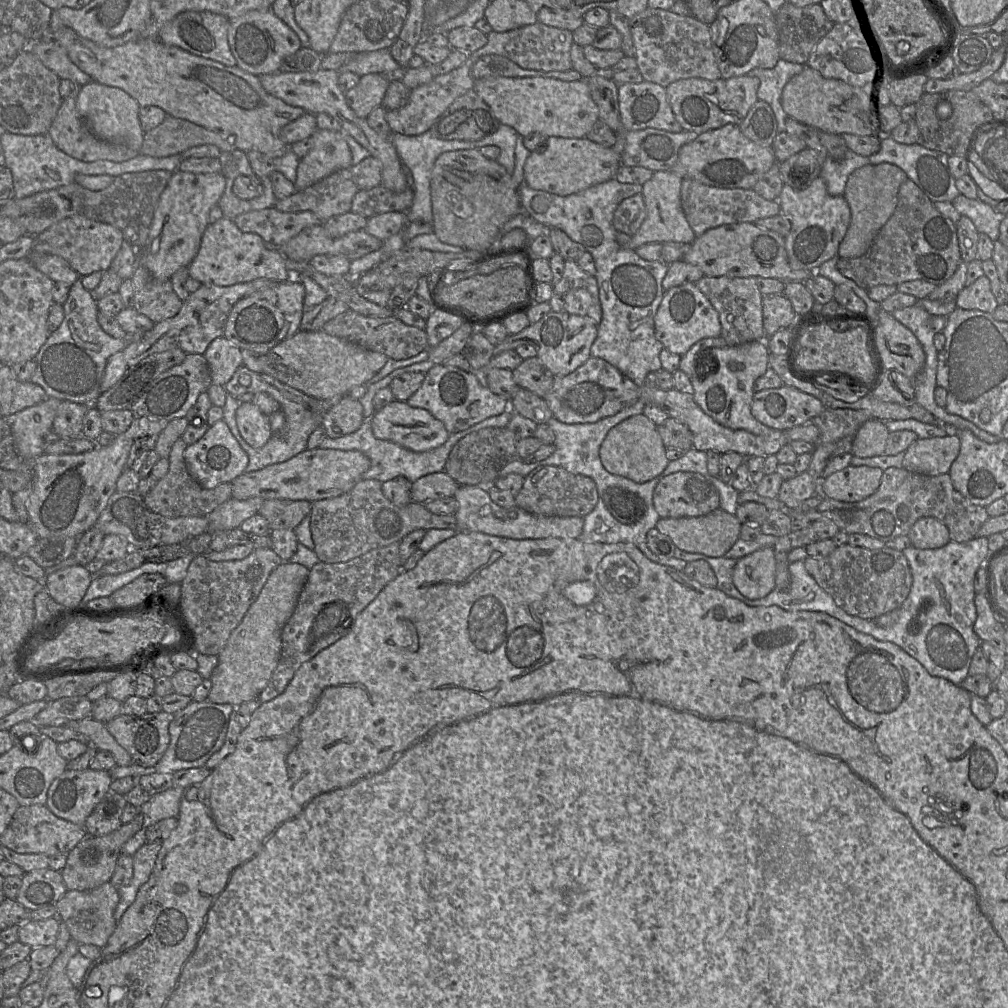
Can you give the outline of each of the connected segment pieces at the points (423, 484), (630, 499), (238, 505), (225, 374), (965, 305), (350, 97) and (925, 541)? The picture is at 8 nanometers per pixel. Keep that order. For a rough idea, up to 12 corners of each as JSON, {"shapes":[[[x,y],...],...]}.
{"shapes":[[[444,471],[411,484],[411,501],[452,497],[459,486]],[[609,487],[600,498],[623,524],[647,511],[643,498],[623,487]],[[260,497],[231,498],[207,515],[206,533],[239,528],[259,513]],[[224,336],[204,356],[212,384],[225,386],[243,365],[241,349]],[[988,277],[965,286],[956,298],[964,310],[992,313],[998,306]],[[378,73],[360,76],[344,94],[358,117],[382,105],[390,81]],[[934,517],[918,519],[907,536],[918,549],[951,541],[947,526]]]}

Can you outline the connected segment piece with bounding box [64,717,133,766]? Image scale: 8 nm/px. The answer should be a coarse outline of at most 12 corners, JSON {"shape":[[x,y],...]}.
{"shape":[[90,717],[64,726],[85,735],[97,750],[109,751],[118,766],[133,763],[104,723]]}

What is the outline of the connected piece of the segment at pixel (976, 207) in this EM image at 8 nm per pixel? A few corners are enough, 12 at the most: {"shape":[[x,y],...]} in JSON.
{"shape":[[959,194],[952,204],[979,234],[999,240],[1004,214],[979,198]]}

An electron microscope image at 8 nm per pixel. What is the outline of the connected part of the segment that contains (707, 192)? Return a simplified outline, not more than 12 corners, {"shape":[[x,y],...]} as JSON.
{"shape":[[689,178],[680,199],[696,237],[780,214],[753,188]]}

